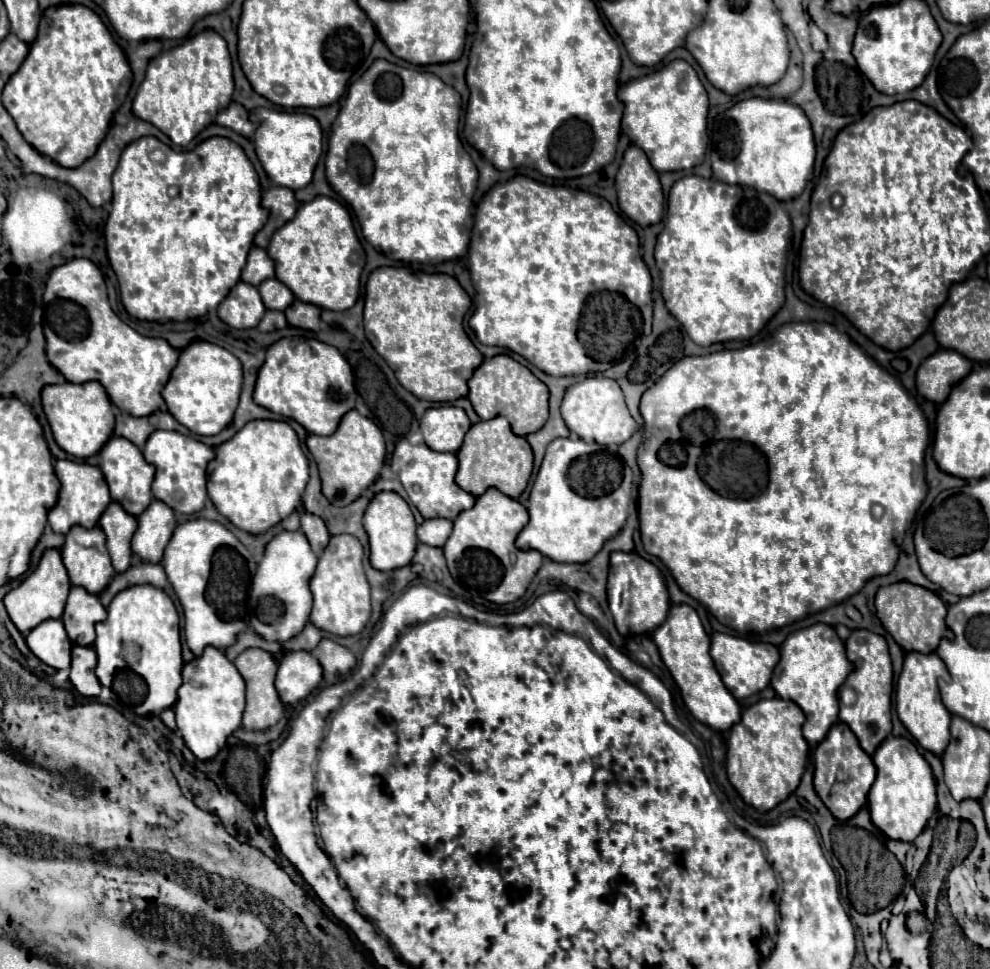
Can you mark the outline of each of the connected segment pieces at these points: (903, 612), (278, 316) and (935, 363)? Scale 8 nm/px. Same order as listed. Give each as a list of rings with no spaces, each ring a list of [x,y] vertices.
[[[893,583],[893,585],[881,587],[875,597],[875,609],[883,627],[907,653],[909,651],[935,653],[935,649],[939,647],[939,641],[943,639],[943,629],[947,629],[943,625],[947,615],[947,603],[935,593],[913,583]]]
[[[267,311],[263,315],[263,321],[257,325],[259,331],[263,333],[269,333],[269,331],[277,331],[277,329],[283,329],[287,325],[287,319],[281,311]]]
[[[939,349],[927,357],[917,371],[917,391],[933,403],[943,403],[953,385],[971,373],[973,363],[951,349]]]

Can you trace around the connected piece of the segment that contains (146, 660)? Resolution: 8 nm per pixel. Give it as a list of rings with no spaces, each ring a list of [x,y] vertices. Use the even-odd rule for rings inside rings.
[[[135,585],[123,589],[115,595],[109,605],[109,617],[103,623],[97,623],[97,639],[93,649],[97,653],[97,667],[95,675],[99,683],[111,689],[127,707],[133,709],[135,715],[159,715],[165,709],[171,709],[177,701],[177,689],[181,687],[181,643],[179,643],[179,613],[169,599],[169,595],[153,585]]]

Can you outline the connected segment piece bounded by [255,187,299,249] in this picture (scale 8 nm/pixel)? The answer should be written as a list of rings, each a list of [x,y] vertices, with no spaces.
[[[271,187],[263,193],[263,207],[269,211],[269,219],[263,225],[263,229],[255,235],[255,245],[259,245],[261,249],[267,249],[271,235],[275,233],[275,229],[279,229],[281,225],[285,225],[297,211],[299,203],[295,201],[295,195],[291,189],[283,189],[283,187]]]

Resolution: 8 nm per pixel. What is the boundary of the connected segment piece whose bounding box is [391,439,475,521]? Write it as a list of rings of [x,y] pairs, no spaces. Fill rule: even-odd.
[[[401,439],[395,447],[391,469],[403,483],[411,503],[421,511],[421,515],[425,519],[443,517],[443,519],[453,521],[461,511],[471,509],[475,505],[475,497],[465,493],[455,483],[457,457],[453,453],[437,453],[437,451],[429,449],[427,445],[411,445],[411,443],[407,443],[407,439]]]

